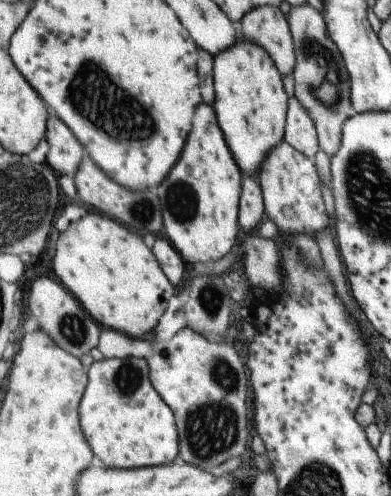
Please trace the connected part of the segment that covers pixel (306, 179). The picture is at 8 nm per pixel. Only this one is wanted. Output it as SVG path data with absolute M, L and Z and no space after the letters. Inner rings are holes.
M283 140L270 152L260 168L258 180L264 190L267 217L275 222L279 230L277 238L290 238L306 230L316 240L316 232L329 224L323 210L315 166L304 152L289 142Z

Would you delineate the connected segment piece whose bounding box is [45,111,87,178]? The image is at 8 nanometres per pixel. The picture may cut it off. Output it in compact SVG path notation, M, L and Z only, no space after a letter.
M53 111L48 116L45 139L50 144L47 163L57 176L71 175L74 178L87 152L75 133Z

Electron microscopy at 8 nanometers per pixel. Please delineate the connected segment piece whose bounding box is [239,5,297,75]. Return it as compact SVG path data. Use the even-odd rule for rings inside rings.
M260 6L243 18L240 34L263 45L283 75L294 71L297 57L288 18L279 7Z

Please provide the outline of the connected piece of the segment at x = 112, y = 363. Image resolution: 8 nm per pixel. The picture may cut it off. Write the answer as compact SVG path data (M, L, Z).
M121 357L119 359L107 359L103 358L100 361L94 361L87 369L89 374L89 383L86 388L86 394L82 398L82 404L80 408L81 424L83 424L83 434L93 449L94 456L98 460L109 468L112 469L136 469L145 467L154 467L159 465L168 465L180 456L180 443L178 423L174 415L174 409L172 409L165 402L163 397L153 388L153 383L150 377L150 368L147 359L139 359L137 357Z

